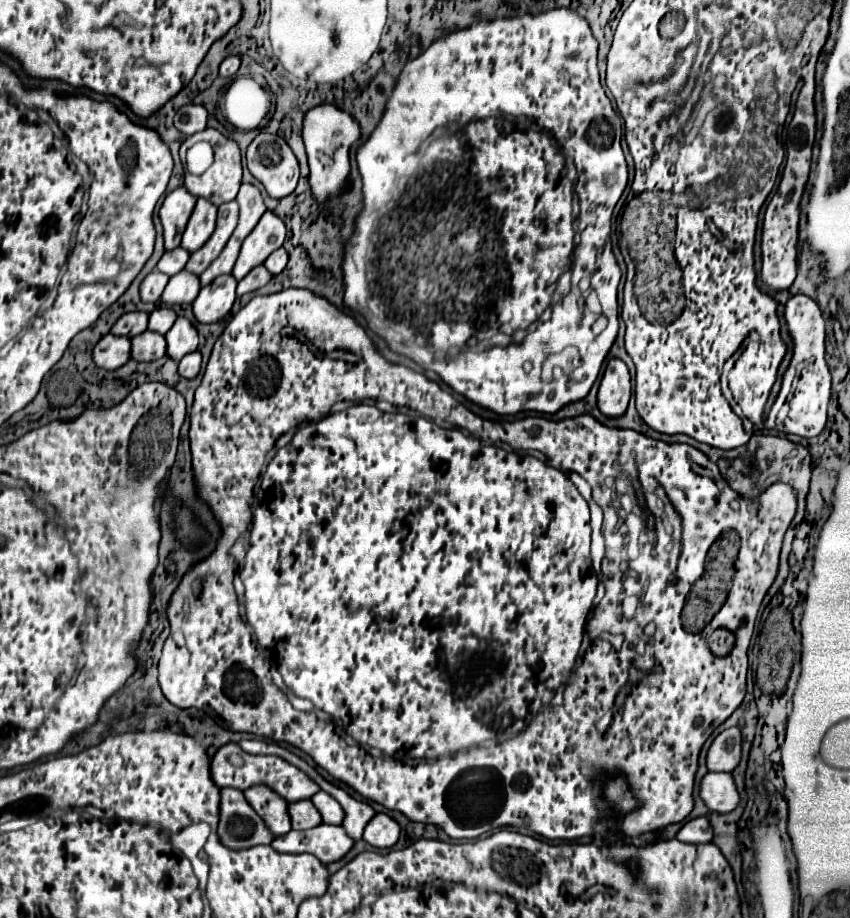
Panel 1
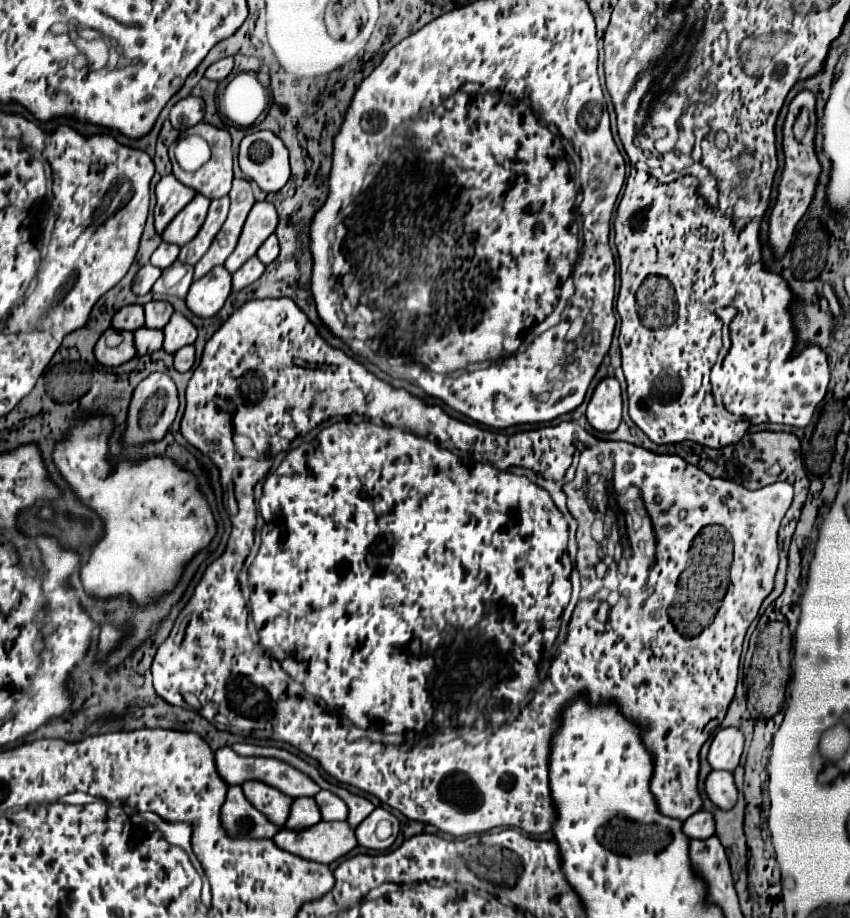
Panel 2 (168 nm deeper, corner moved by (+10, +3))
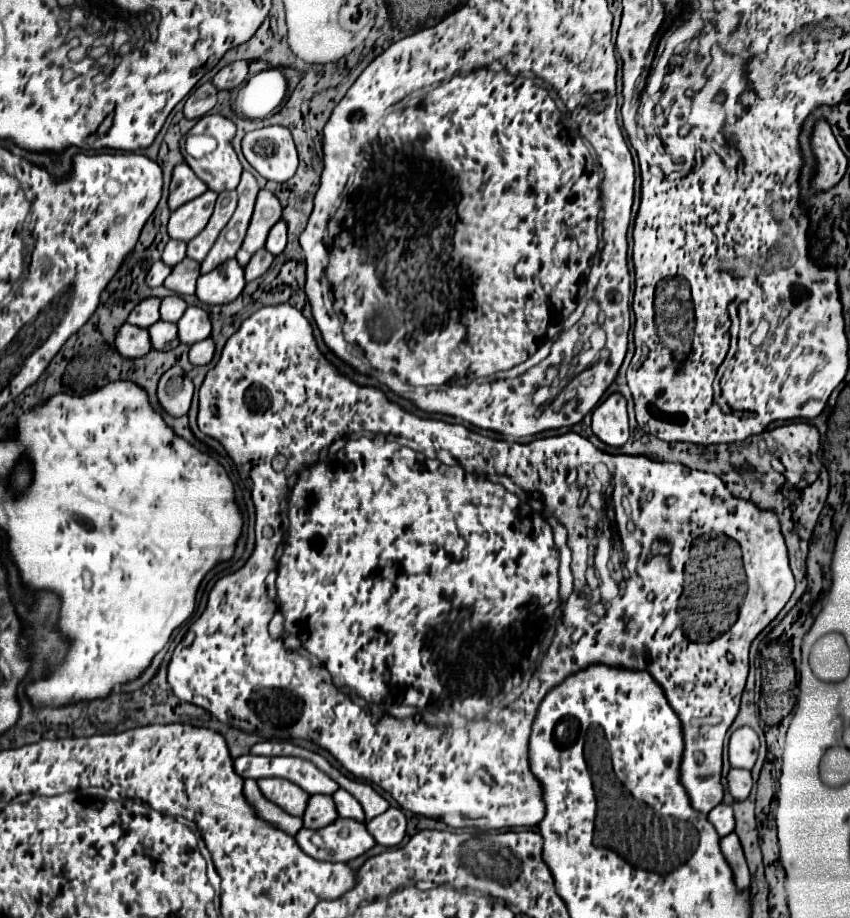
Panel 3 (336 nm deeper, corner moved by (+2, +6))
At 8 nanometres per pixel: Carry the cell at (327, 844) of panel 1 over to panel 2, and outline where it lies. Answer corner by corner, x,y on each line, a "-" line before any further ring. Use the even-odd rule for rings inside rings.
320,821
318,825
300,831
282,827
274,841
292,855
324,865
344,857
358,845
354,829
346,821

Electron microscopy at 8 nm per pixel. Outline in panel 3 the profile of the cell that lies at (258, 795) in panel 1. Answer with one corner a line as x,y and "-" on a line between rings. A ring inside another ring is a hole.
262,778
258,780
258,788
270,802
274,802
276,806
280,806
282,810
294,816
304,814
308,798
310,798
310,794
306,794
300,786
284,778

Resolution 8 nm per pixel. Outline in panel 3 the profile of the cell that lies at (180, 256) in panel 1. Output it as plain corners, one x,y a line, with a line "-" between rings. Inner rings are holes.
170,240
164,248
162,254
162,262
166,262
168,266
176,266
178,262
182,262
186,258
186,242
180,240

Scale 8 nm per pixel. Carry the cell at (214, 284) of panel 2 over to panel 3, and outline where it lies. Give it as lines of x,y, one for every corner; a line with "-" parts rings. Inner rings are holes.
232,258
232,260
224,262
222,266
218,266
216,270
202,274
198,278
196,296
202,304
208,304
208,306
230,304
240,296
244,286
246,286
244,270

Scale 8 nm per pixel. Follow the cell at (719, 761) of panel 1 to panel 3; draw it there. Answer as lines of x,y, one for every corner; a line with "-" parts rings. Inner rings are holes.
742,726
732,732
728,742
728,760
732,768
752,768
758,756
758,734
750,726

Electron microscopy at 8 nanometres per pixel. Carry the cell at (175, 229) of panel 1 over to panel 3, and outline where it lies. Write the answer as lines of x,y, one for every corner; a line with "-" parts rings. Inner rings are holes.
178,164
174,168
172,174
172,182
170,182
170,196
168,196
168,206
170,210
180,208
184,202
190,202
194,198
198,198
200,194
204,194
208,188
206,184
186,166
186,164

